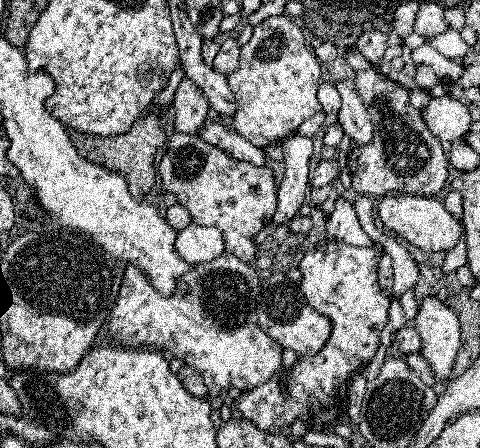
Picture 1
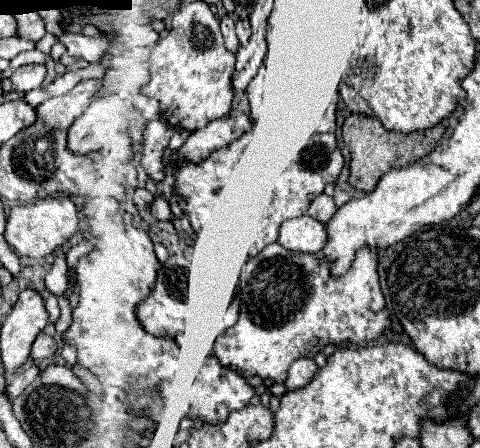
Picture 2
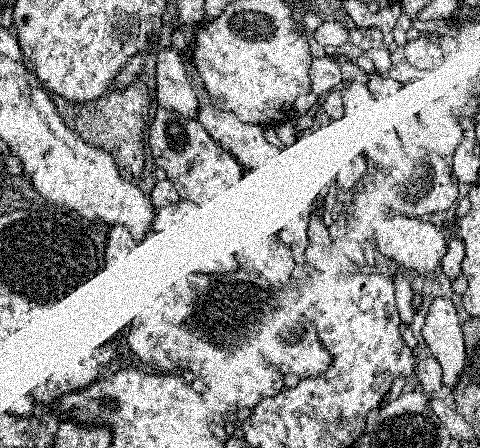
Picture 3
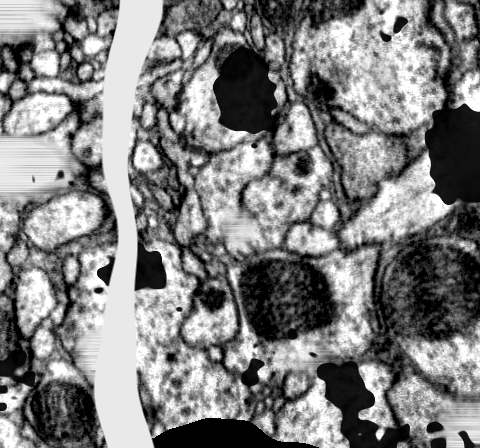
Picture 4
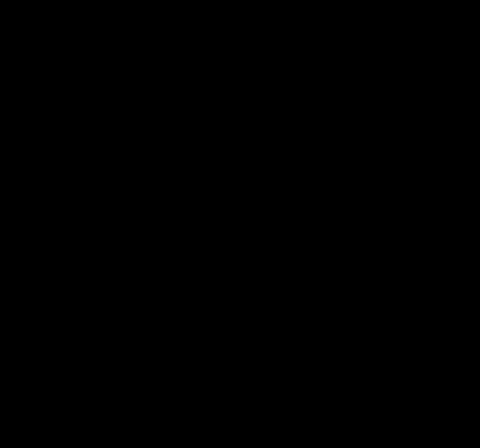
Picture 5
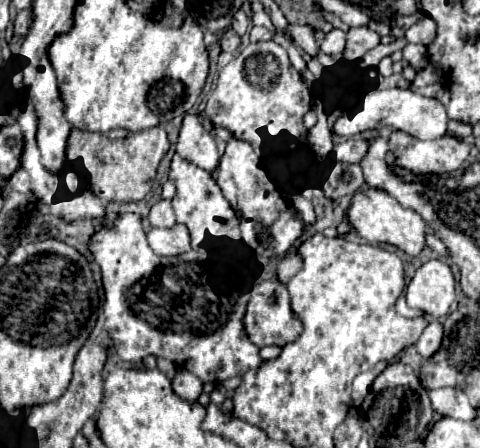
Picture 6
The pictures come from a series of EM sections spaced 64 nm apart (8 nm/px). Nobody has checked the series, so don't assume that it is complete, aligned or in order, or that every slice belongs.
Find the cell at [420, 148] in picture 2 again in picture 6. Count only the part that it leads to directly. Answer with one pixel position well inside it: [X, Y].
[123, 170]

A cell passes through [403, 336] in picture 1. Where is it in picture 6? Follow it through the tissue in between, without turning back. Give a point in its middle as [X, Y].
[431, 338]

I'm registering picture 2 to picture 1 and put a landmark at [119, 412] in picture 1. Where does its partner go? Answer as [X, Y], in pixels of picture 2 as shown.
[383, 406]

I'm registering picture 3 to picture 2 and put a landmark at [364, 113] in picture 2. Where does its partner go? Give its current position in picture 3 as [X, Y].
[126, 76]

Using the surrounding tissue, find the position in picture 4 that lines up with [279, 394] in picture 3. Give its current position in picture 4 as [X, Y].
[221, 370]

